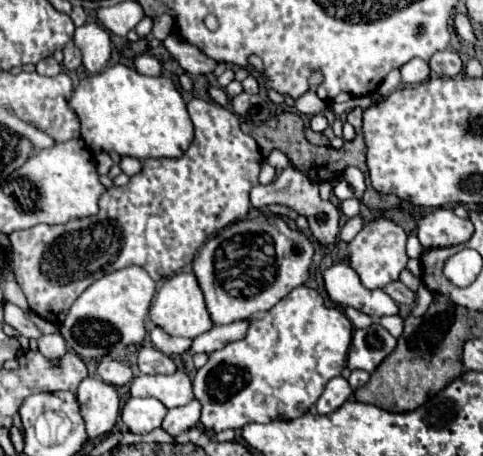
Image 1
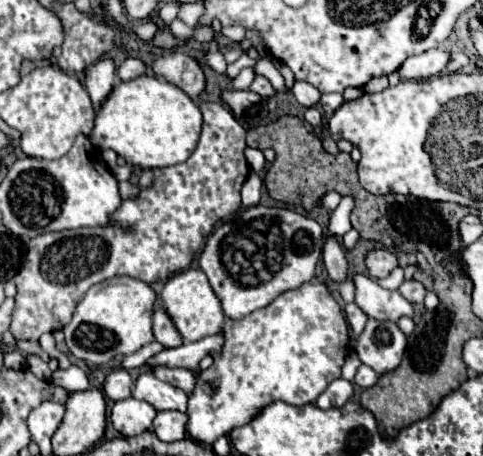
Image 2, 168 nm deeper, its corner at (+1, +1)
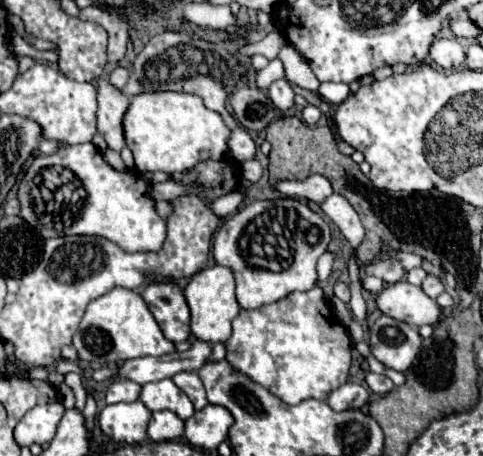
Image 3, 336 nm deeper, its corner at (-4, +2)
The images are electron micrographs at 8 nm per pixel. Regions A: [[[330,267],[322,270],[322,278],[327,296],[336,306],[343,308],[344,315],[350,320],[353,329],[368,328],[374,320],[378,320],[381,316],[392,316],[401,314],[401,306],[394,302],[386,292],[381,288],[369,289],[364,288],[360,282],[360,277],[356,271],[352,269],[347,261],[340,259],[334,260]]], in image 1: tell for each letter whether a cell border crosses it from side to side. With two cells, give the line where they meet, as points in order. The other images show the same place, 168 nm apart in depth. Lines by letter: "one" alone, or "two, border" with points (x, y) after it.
A: two, border (343, 308), (351, 306), (360, 309), (373, 320)

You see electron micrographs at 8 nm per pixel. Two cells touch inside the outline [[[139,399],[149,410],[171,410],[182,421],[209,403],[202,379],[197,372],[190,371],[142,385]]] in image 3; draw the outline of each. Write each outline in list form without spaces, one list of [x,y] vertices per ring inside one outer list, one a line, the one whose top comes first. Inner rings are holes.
[[[178,372],[172,377],[172,381],[190,398],[195,411],[203,410],[209,403],[202,379],[197,372]]]
[[[170,378],[142,385],[139,399],[149,410],[171,410],[182,421],[191,418],[195,412],[190,398]]]

